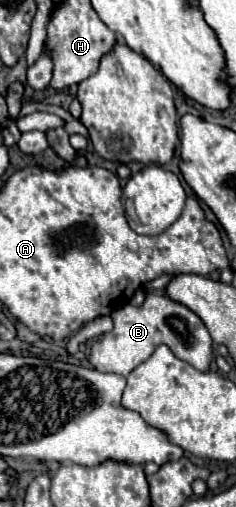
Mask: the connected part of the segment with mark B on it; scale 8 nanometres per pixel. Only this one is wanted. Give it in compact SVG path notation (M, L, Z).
M148 293L142 307L124 305L112 313L112 321L114 329L96 339L90 349L90 361L98 371L118 373L126 377L132 369L146 361L160 343L168 345L178 359L190 363L200 371L208 371L208 365L212 361L212 337L208 329L198 315L194 315L188 307L168 299L166 295Z

